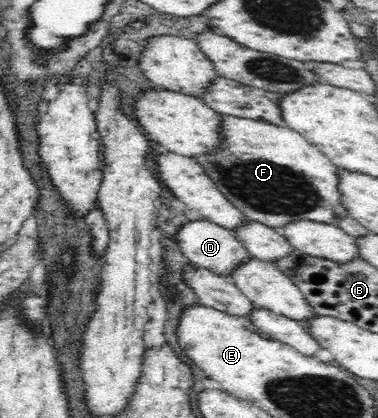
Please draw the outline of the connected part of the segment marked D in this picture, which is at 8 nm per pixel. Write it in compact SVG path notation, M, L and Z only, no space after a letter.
M187 221L179 228L181 232L175 236L178 248L176 251L183 253L191 262L195 262L198 268L205 268L219 276L233 276L233 272L239 269L239 266L247 264L251 260L252 255L249 250L239 239L236 238L234 232L219 227L217 224L208 221Z

